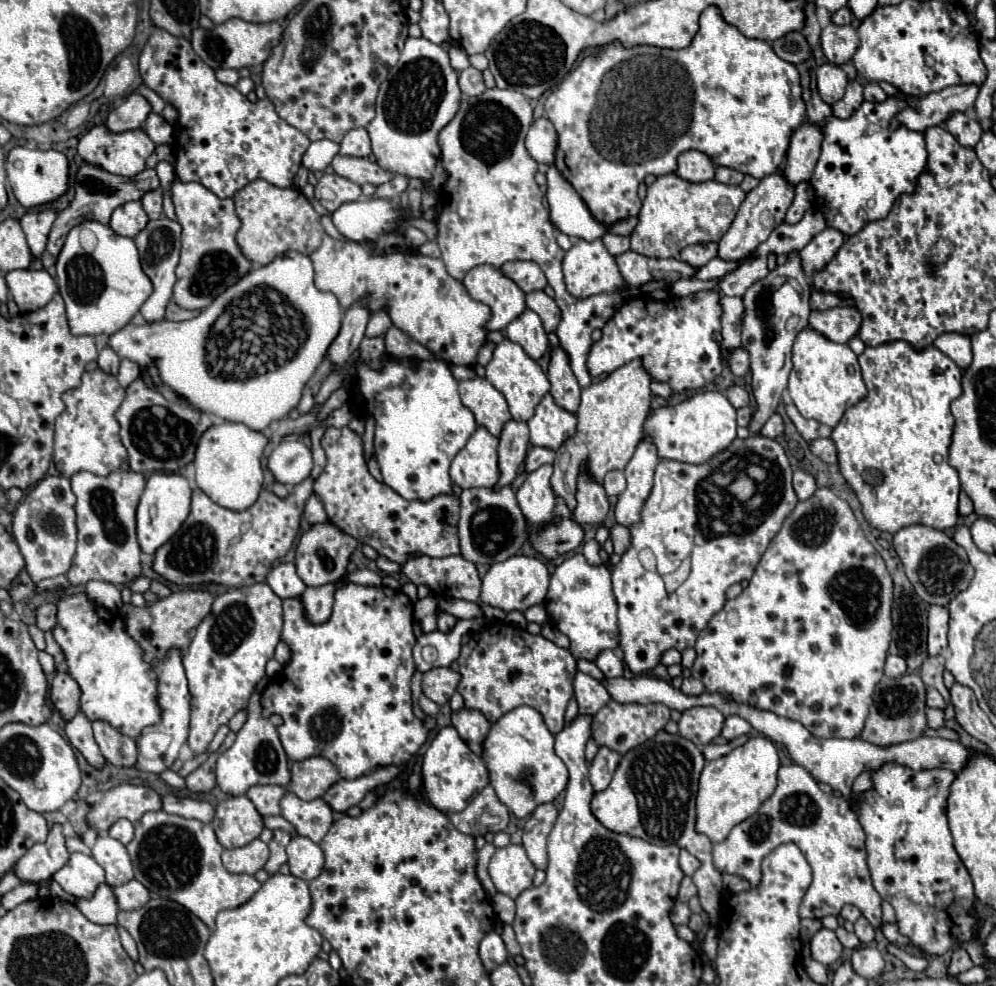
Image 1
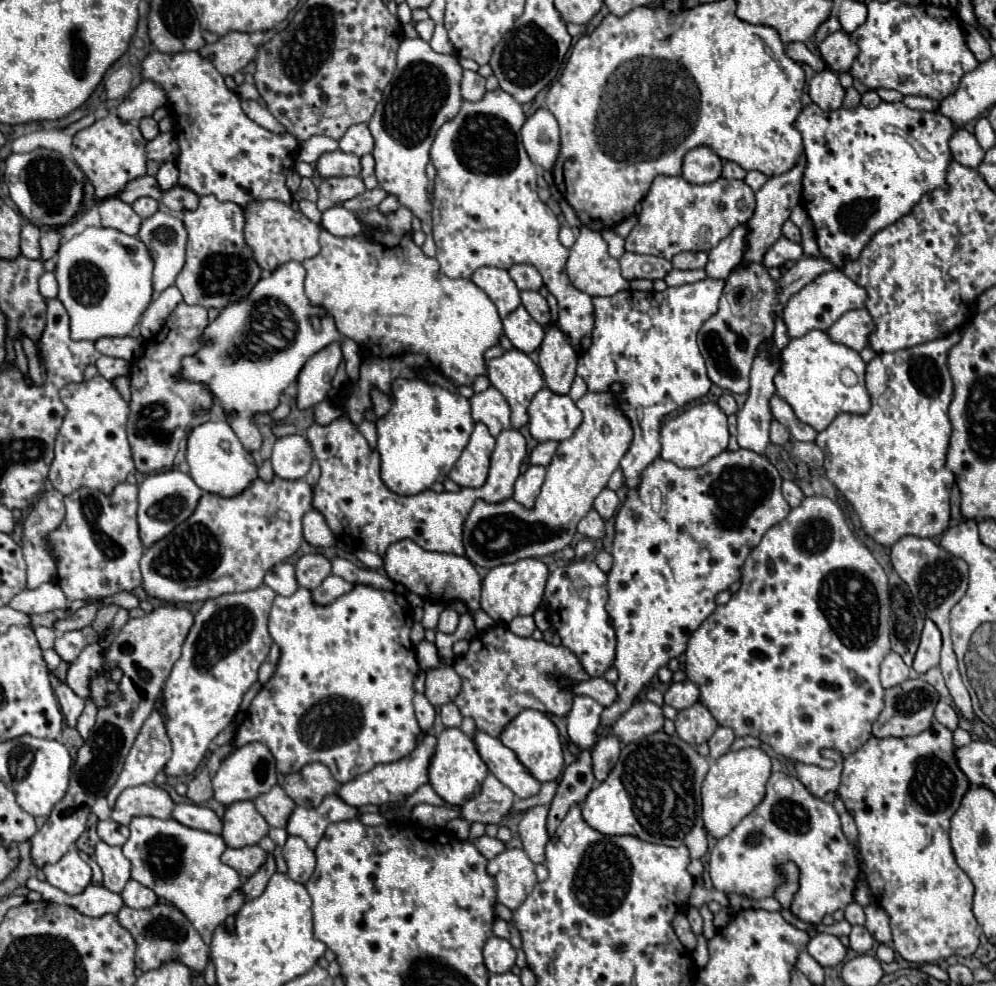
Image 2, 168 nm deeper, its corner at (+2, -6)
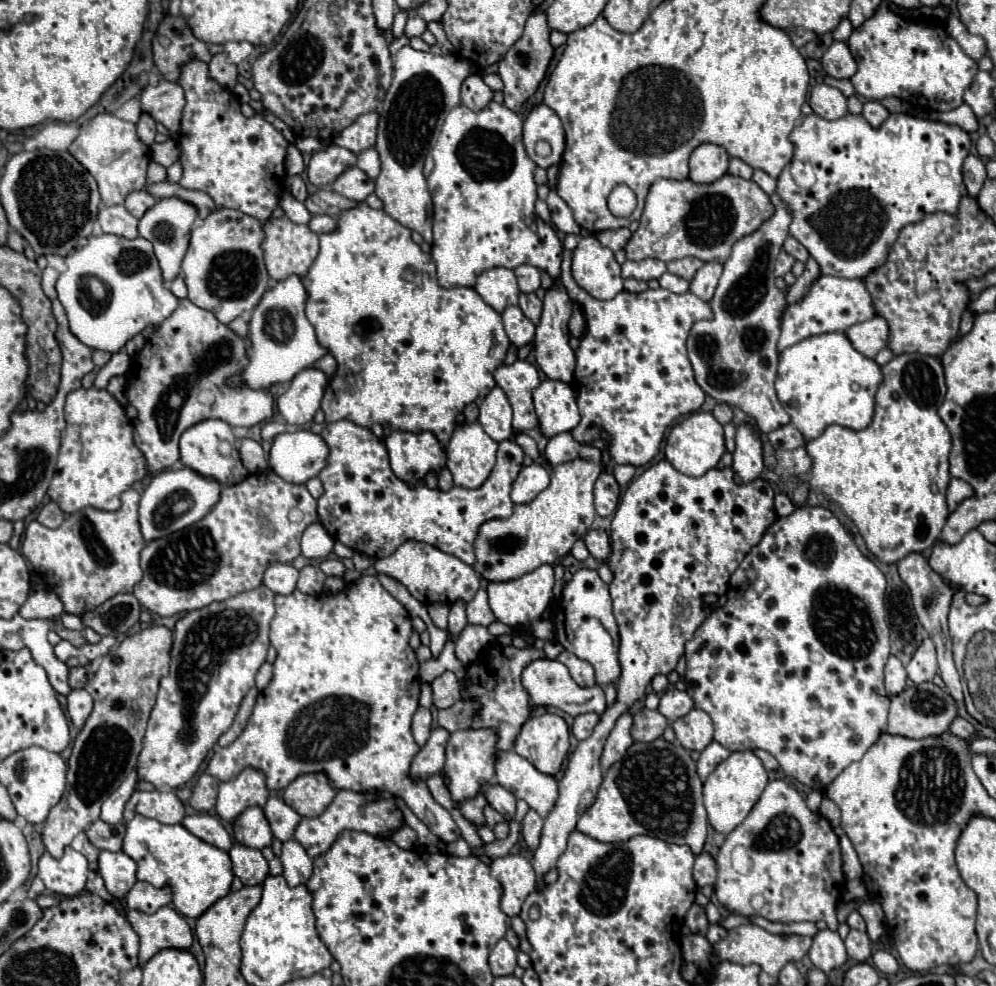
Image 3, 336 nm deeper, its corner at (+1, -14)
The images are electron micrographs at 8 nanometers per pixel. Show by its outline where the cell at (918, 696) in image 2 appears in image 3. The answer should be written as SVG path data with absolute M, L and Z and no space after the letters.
M924 682L914 688L904 690L900 696L892 698L890 706L890 716L888 716L888 732L890 734L900 734L906 738L926 738L926 736L938 736L944 734L954 718L958 716L956 712L956 702L954 698L938 688L934 682Z

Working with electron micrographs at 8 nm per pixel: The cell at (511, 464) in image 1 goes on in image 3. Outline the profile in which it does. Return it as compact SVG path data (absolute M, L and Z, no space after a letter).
M338 420L328 424L320 436L330 448L328 464L320 472L324 484L324 494L318 498L320 522L332 538L370 558L386 558L404 540L418 540L434 544L466 564L474 564L478 528L488 520L508 518L514 510L510 488L522 470L524 458L522 448L514 440L502 440L498 444L496 466L480 488L466 490L452 486L444 492L440 488L428 488L424 480L418 480L414 486L400 480L390 468L384 442L370 428L362 428L350 420Z

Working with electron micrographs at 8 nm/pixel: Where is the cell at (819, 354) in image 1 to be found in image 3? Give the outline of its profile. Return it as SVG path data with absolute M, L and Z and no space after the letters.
M828 332L820 336L810 336L790 348L786 348L780 354L778 364L778 378L776 378L776 392L782 408L788 412L790 422L806 436L806 438L818 438L826 426L838 424L850 430L864 430L870 426L874 416L874 396L878 392L878 386L882 384L882 370L880 366L860 354L848 336L844 332Z

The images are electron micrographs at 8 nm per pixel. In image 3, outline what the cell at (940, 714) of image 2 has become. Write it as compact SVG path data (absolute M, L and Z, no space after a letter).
M956 718L954 724L950 726L950 734L960 736L960 738L972 738L974 732L976 732L976 728L968 720L964 720L964 718Z

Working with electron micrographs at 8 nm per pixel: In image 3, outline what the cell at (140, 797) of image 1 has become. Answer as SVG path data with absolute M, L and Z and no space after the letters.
M134 792L126 802L124 824L128 824L134 818L134 814L154 818L162 824L180 824L186 814L186 808L174 792Z

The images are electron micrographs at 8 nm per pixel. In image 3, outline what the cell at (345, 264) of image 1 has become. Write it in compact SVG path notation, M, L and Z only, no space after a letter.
M358 202L354 208L342 210L334 218L336 218L336 230L320 234L318 258L314 260L308 276L302 280L308 292L306 318L316 330L318 344L326 348L338 362L336 374L328 378L328 386L322 398L322 410L326 414L326 422L350 420L364 428L382 424L382 426L390 426L392 430L402 430L402 432L432 432L438 438L440 446L446 446L456 428L456 418L464 410L464 406L474 402L476 398L484 398L496 386L492 374L498 366L502 366L508 346L510 346L500 314L492 306L488 306L474 288L442 288L436 280L436 266L430 254L424 254L420 246L414 244L414 240L410 238L410 230L398 224L394 218L390 218L384 210L374 210L366 202Z

